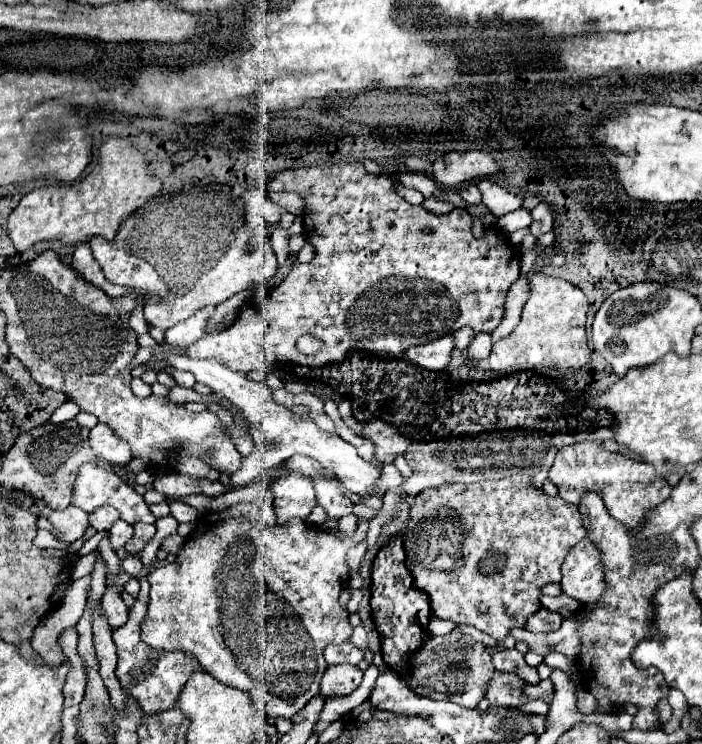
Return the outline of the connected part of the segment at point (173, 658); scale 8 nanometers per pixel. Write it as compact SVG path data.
M140 597L134 599L134 605L130 607L130 617L126 625L116 629L112 633L112 641L116 645L116 655L118 655L118 665L116 665L116 677L124 689L124 693L136 697L146 713L156 713L156 711L166 711L172 709L180 689L188 681L190 673L200 667L198 661L186 653L166 653L166 651L156 651L140 639L140 617L146 615L146 601Z

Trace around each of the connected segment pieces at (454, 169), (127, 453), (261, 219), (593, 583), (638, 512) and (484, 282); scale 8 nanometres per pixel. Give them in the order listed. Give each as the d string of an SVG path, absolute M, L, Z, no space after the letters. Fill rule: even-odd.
M452 151L434 161L432 177L446 189L458 189L458 185L490 177L500 171L500 163L484 151Z
M98 423L96 427L90 429L88 443L90 443L90 447L92 447L92 451L94 451L96 457L106 459L110 463L126 465L132 459L130 447L124 441L120 441L114 435L114 431L108 429L104 423Z
M248 191L246 195L246 223L250 227L250 231L256 229L264 229L268 225L268 221L276 223L280 219L281 213L286 213L284 207L277 207L268 199L268 195L258 193L258 191Z
M581 540L570 550L561 567L562 591L582 601L584 605L600 601L604 591L608 591L600 552L596 547L591 546L589 540Z
M582 441L558 449L556 461L550 469L550 481L561 492L561 498L572 505L578 505L582 493L586 491L600 493L600 497L604 497L608 513L628 529L640 527L648 511L668 499L672 491L672 487L668 489L668 483L664 479L658 479L654 475L652 465L638 463L626 455L612 453L604 449L604 445L598 441Z
M338 163L338 165L310 165L310 167L300 167L300 169L288 169L288 171L280 171L276 173L270 181L268 181L268 189L270 191L294 191L300 197L304 197L306 201L306 209L304 209L304 217L306 217L306 225L304 225L304 237L310 241L310 245L316 249L316 255L310 263L300 263L294 261L290 273L286 275L286 279L282 279L280 285L276 285L260 303L258 311L244 319L244 311L238 313L236 321L226 327L220 333L214 335L204 335L202 339L198 339L194 345L190 345L186 349L186 353L190 357L196 359L208 359L208 357L216 357L222 363L226 363L230 369L240 371L240 373L248 373L248 371L266 371L266 367L270 365L304 365L304 367L324 367L332 361L342 361L344 357L348 357L348 353L352 349L364 349L364 351L388 351L394 357L402 355L408 347L412 345L424 345L430 343L434 339L440 339L444 335L450 335L462 327L472 327L474 331L492 331L494 327L500 325L502 315L504 315L504 299L506 299L506 291L510 289L510 285L518 279L520 275L520 253L518 249L508 241L508 237L502 233L502 229L498 229L496 225L484 227L484 235L480 239L476 239L472 235L472 215L466 209L452 209L446 215L434 215L430 211L426 211L422 205L410 205L408 201L404 201L400 195L394 193L392 189L392 179L386 175L368 175L362 167L362 163ZM310 277L316 279L316 285L310 285ZM300 335L316 335L324 341L324 349L316 355L300 355L300 351L296 349L296 339Z

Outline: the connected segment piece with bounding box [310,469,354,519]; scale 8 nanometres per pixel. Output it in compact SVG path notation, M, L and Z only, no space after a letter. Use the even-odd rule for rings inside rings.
M320 469L312 479L314 491L316 491L316 499L318 503L326 509L328 517L332 519L340 519L348 513L352 513L354 503L344 495L344 485L340 483L340 479L336 475L332 475L328 469Z

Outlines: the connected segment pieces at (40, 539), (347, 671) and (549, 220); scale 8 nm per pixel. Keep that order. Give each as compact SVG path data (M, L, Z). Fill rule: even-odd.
M38 529L34 539L34 544L41 549L59 549L65 550L70 544L56 540L52 534L44 529Z
M332 665L326 669L322 683L320 683L320 695L322 697L338 697L338 695L350 695L362 681L362 671L354 665Z
M540 203L530 213L532 213L530 231L532 231L534 237L540 237L540 235L552 231L552 227L554 227L554 211L552 211L552 205Z

